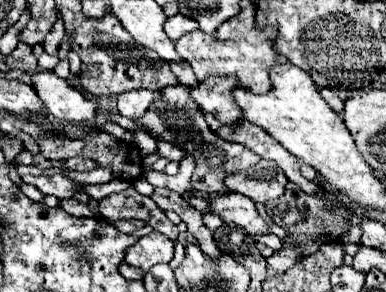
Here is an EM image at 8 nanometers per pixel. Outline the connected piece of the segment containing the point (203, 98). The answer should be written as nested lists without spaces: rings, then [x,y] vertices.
[[[209,76],[191,90],[191,96],[205,112],[211,112],[221,124],[237,124],[243,120],[243,112],[239,112],[239,104],[235,104],[233,98],[237,86],[239,84],[233,76]]]

